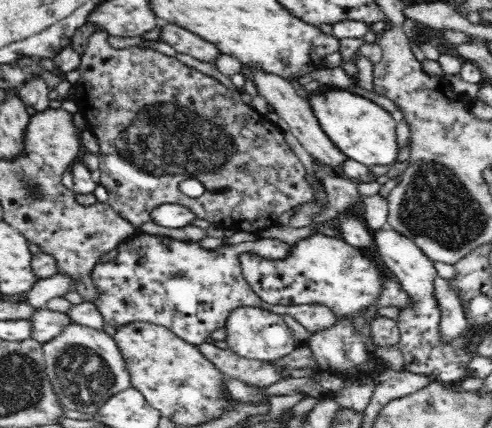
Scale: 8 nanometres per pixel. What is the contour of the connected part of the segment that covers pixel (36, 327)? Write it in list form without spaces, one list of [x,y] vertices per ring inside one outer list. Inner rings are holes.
[[[36,309],[28,319],[31,322],[30,338],[40,344],[52,340],[71,320],[66,313],[45,309]]]

